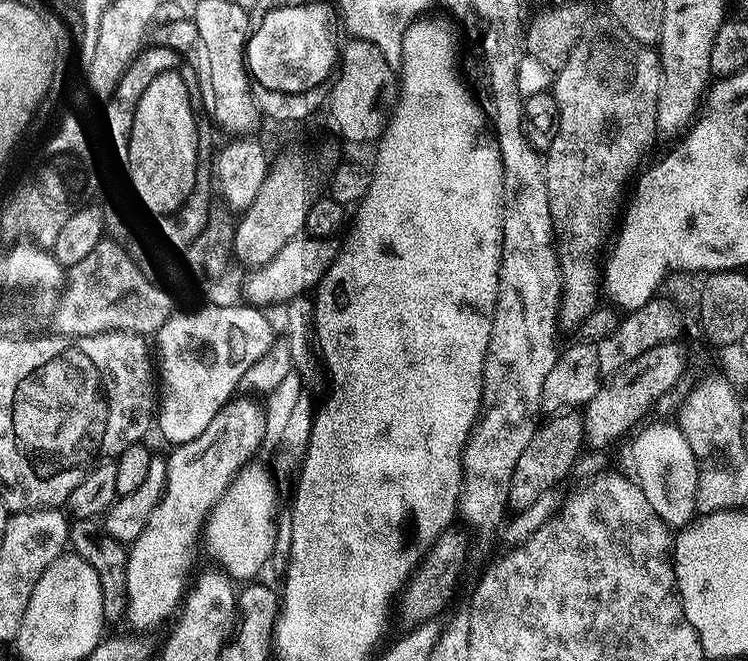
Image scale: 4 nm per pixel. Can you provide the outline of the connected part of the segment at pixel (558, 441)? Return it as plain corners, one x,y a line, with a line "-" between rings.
564,410
559,414
552,414
539,425
530,438
530,446
522,450
522,458
518,458
518,466
514,466
514,474
510,478
510,494
508,508
513,513
530,510
542,494
552,492
555,484
560,484
568,476
568,471
576,464
580,456
580,447
586,444
584,435
584,418
579,411

